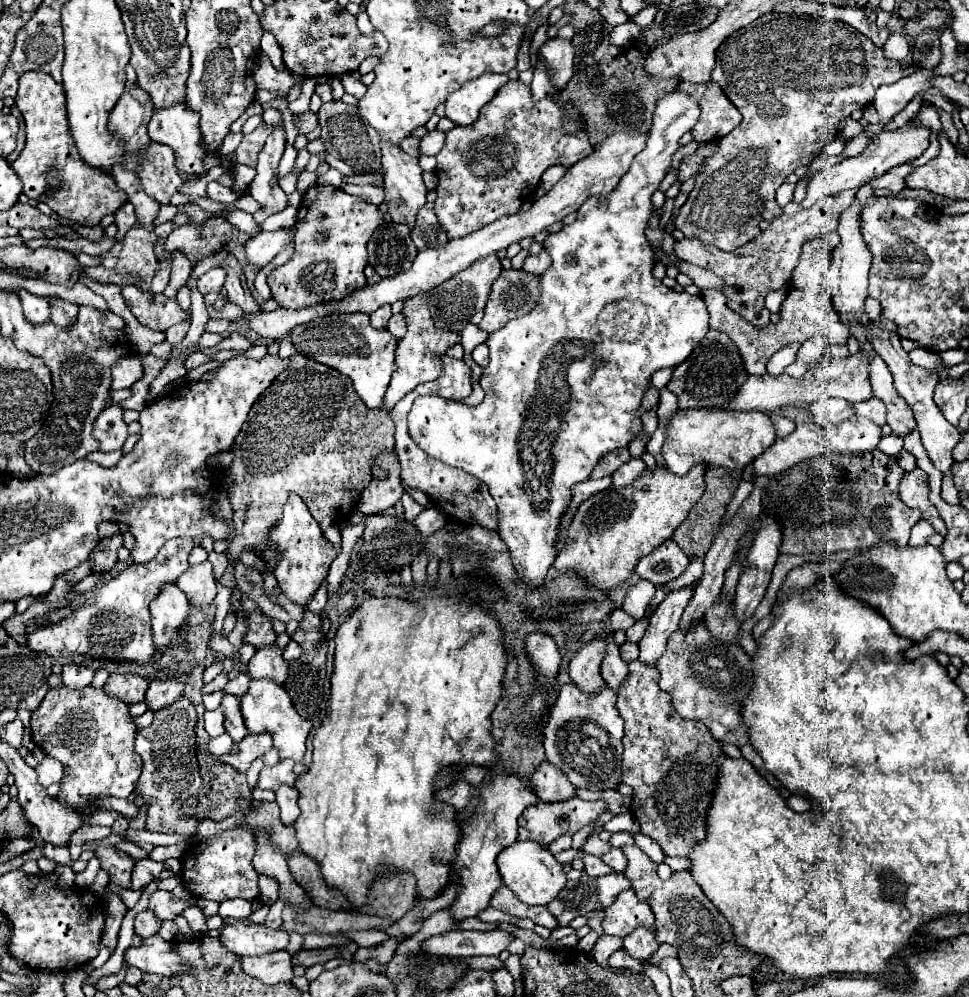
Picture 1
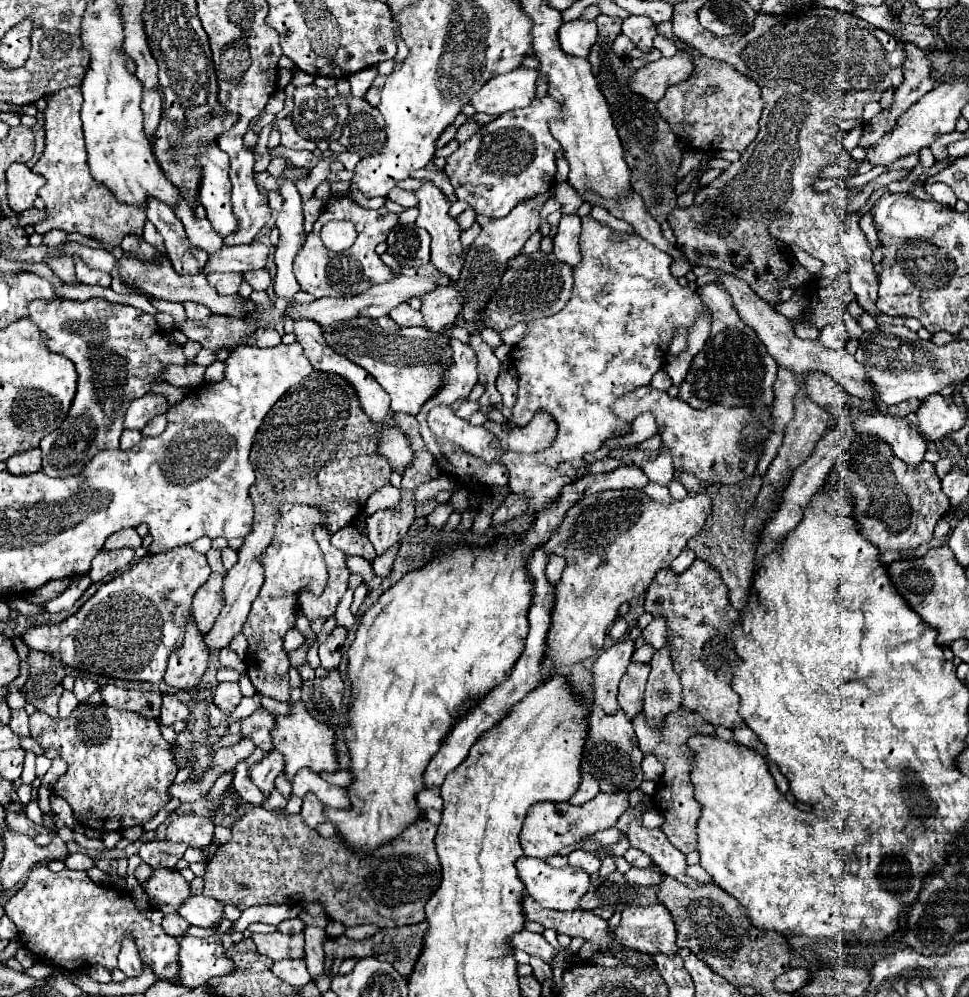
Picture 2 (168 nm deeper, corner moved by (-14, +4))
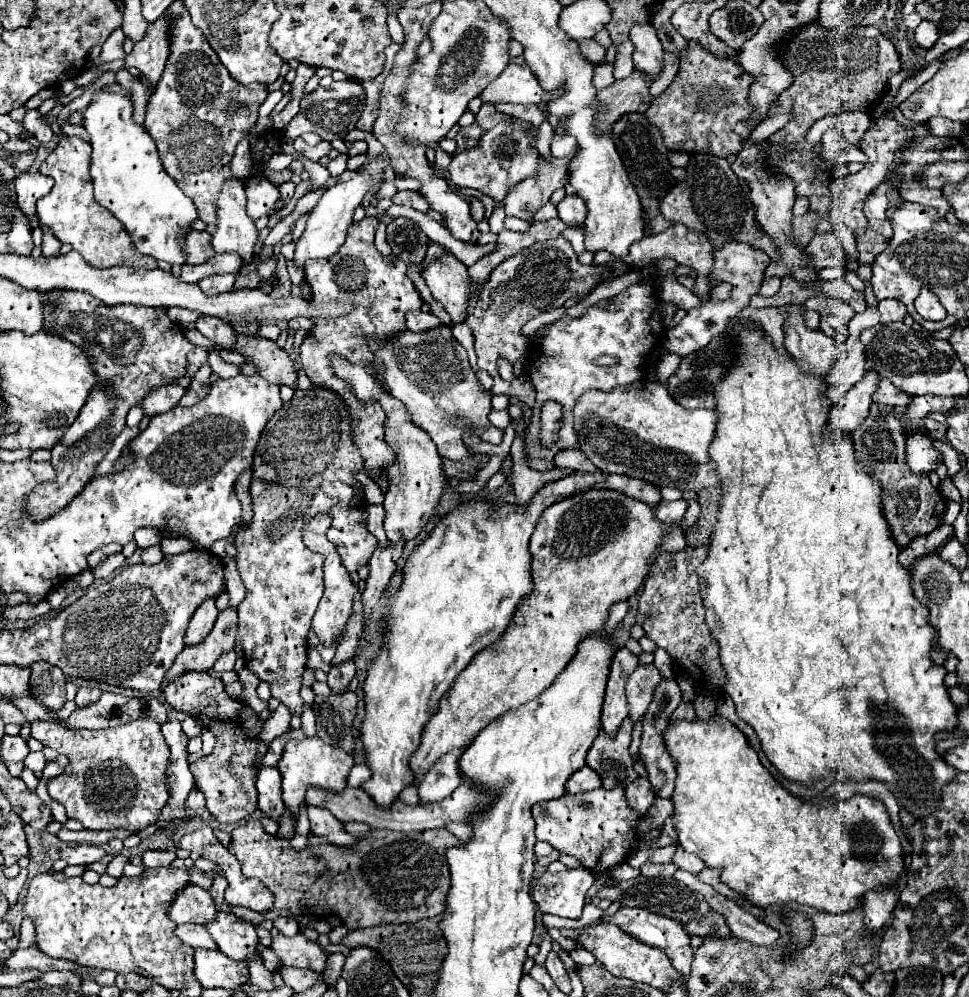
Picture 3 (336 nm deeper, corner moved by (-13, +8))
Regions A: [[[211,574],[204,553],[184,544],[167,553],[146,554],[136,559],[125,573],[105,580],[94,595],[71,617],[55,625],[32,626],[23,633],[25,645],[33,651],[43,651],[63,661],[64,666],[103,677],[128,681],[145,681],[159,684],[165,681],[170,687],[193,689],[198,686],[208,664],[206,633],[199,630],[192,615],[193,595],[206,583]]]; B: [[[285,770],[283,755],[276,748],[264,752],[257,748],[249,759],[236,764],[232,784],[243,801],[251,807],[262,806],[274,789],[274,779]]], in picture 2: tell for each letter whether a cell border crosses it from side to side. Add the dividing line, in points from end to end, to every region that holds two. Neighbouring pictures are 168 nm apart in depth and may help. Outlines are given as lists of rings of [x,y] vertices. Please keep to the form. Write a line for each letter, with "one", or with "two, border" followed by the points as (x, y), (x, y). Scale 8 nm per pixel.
A: two, border (191, 615), (183, 623), (181, 642), (166, 658), (163, 679)
B: two, border (265, 752), (259, 760), (255, 761), (247, 769), (247, 772), (249, 778), (268, 796)

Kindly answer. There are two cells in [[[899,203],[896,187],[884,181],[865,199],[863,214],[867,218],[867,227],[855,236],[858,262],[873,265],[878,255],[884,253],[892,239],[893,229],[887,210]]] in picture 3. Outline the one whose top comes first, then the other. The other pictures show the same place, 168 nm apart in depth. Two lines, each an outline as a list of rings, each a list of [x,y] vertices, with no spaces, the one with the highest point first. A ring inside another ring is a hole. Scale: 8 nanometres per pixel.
[[[884,181],[868,195],[863,207],[863,214],[867,218],[869,228],[890,240],[893,229],[887,210],[894,208],[897,203],[899,203],[898,190],[888,181]]]
[[[867,226],[865,230],[855,236],[856,250],[859,255],[858,262],[872,266],[878,255],[884,253],[885,249],[887,249],[889,240],[888,237],[876,233],[874,229]]]

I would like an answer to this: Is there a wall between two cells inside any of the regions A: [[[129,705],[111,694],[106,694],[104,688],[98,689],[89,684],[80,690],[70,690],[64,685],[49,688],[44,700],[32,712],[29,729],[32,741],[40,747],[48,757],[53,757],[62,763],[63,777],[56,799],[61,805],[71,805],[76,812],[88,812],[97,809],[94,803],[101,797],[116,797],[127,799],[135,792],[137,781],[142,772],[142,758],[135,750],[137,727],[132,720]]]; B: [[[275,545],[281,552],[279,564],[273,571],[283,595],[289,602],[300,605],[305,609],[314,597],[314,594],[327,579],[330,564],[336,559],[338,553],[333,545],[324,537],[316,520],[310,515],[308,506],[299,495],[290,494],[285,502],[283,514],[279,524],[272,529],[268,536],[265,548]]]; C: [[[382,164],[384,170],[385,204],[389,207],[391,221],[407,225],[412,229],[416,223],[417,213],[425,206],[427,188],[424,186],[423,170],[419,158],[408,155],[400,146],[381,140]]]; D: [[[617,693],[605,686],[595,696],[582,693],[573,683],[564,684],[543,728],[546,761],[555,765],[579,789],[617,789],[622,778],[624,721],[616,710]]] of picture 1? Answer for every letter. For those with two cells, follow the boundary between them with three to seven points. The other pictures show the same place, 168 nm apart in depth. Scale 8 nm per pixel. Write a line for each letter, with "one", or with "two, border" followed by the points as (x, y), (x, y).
A: one
B: one
C: one
D: one

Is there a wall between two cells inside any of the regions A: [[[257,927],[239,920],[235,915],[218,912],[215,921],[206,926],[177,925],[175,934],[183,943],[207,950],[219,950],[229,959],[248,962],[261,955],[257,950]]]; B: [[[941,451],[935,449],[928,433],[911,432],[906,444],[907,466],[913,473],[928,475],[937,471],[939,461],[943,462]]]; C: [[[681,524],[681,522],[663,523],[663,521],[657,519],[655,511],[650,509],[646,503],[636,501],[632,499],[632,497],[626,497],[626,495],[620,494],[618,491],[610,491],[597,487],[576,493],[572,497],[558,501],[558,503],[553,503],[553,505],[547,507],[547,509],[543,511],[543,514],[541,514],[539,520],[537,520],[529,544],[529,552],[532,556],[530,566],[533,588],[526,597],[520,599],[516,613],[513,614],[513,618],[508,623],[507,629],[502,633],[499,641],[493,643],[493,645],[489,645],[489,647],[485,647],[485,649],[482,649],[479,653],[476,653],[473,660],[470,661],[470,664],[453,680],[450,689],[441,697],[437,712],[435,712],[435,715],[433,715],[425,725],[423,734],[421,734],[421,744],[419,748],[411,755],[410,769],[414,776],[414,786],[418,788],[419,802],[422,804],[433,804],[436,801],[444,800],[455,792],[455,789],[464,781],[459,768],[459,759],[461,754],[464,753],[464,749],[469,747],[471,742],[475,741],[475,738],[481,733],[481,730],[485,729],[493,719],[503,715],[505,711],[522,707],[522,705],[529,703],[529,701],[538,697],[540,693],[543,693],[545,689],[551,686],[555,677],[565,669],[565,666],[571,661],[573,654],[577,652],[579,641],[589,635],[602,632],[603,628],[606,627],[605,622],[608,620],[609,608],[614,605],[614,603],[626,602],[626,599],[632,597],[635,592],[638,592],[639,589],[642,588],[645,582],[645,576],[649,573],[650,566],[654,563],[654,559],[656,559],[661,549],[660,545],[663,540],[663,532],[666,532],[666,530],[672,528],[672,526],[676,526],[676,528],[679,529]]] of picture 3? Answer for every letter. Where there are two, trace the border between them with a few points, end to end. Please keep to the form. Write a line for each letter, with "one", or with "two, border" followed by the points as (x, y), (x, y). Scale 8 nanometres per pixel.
A: two, border (206, 926), (206, 931), (218, 949)
B: one
C: two, border (463, 749), (459, 747), (445, 754), (424, 775), (417, 786)

